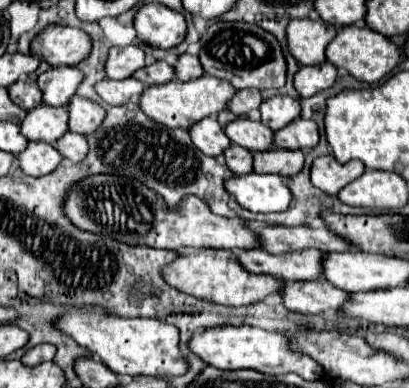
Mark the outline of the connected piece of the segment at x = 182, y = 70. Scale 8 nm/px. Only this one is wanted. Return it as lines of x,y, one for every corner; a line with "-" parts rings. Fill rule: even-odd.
182,53
174,65
174,73
180,81
190,81
190,79
198,79
204,75
204,69
200,67
198,57

